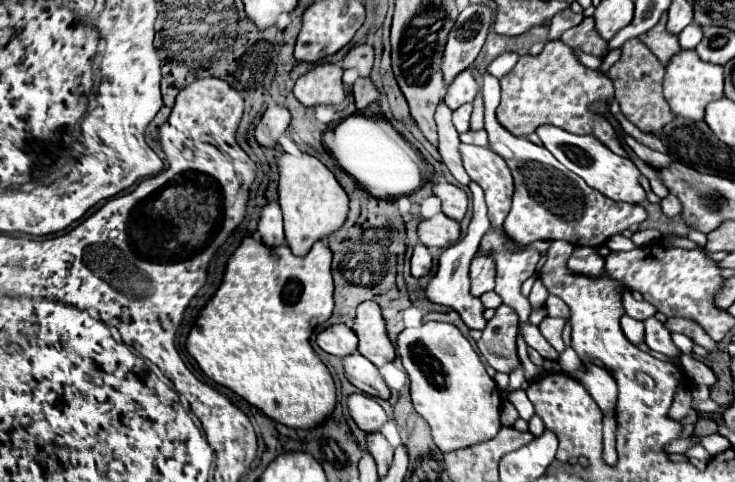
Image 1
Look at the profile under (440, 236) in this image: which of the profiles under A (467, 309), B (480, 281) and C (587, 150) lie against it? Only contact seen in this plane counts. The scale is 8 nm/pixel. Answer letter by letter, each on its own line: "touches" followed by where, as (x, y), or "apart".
A: touches (451, 245)
B: apart
C: apart

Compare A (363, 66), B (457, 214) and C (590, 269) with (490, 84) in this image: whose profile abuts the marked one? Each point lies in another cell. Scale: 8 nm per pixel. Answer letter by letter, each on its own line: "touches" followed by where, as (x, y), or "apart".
A: apart
B: apart
C: touches (586, 245)

